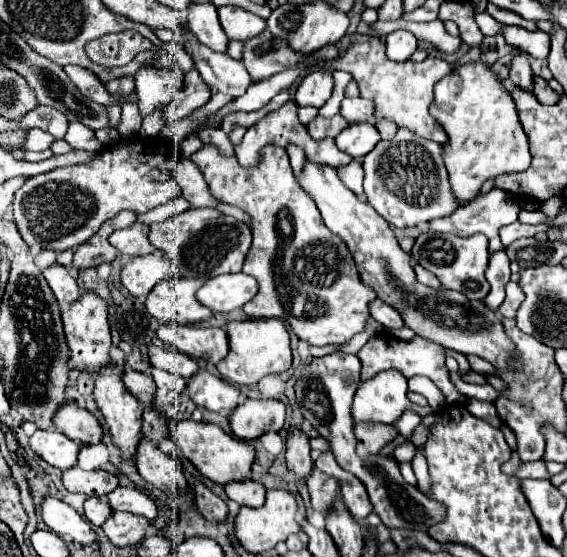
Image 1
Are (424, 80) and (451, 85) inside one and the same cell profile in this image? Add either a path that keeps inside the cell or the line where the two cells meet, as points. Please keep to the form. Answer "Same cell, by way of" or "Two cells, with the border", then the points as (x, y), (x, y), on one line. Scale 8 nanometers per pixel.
Two cells, with the border (447, 140), (448, 137), (445, 131), (443, 131), (443, 127), (430, 114), (429, 109), (434, 101), (434, 86), (443, 77), (450, 75), (454, 68)

